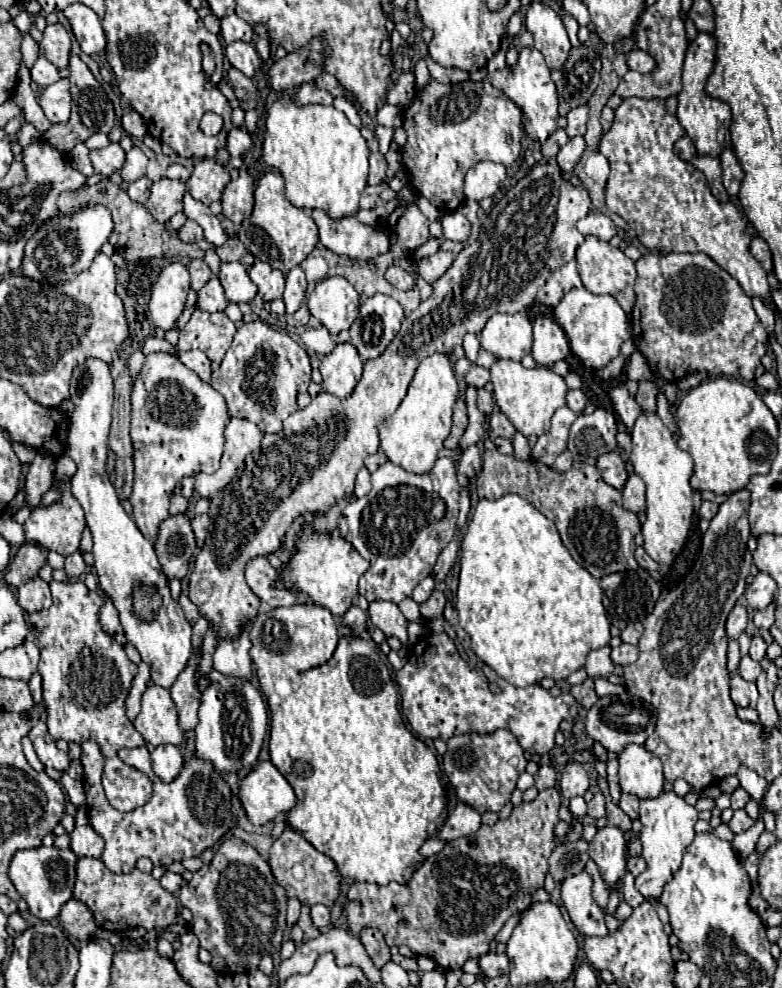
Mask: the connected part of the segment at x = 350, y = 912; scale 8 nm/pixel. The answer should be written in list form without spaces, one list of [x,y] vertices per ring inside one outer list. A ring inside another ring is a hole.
[[[555,787],[541,791],[533,801],[513,807],[509,819],[497,821],[495,825],[481,825],[477,833],[451,841],[451,853],[445,853],[445,857],[435,855],[425,859],[407,885],[399,885],[395,881],[383,887],[371,883],[353,883],[347,891],[345,903],[349,931],[353,935],[361,935],[363,929],[373,927],[381,931],[389,947],[407,945],[415,955],[431,957],[445,971],[461,969],[467,959],[485,955],[489,951],[493,937],[505,925],[505,921],[513,917],[513,913],[529,907],[531,895],[537,891],[537,887],[543,887],[547,859],[555,849],[553,829],[559,821],[559,805],[561,795]]]

